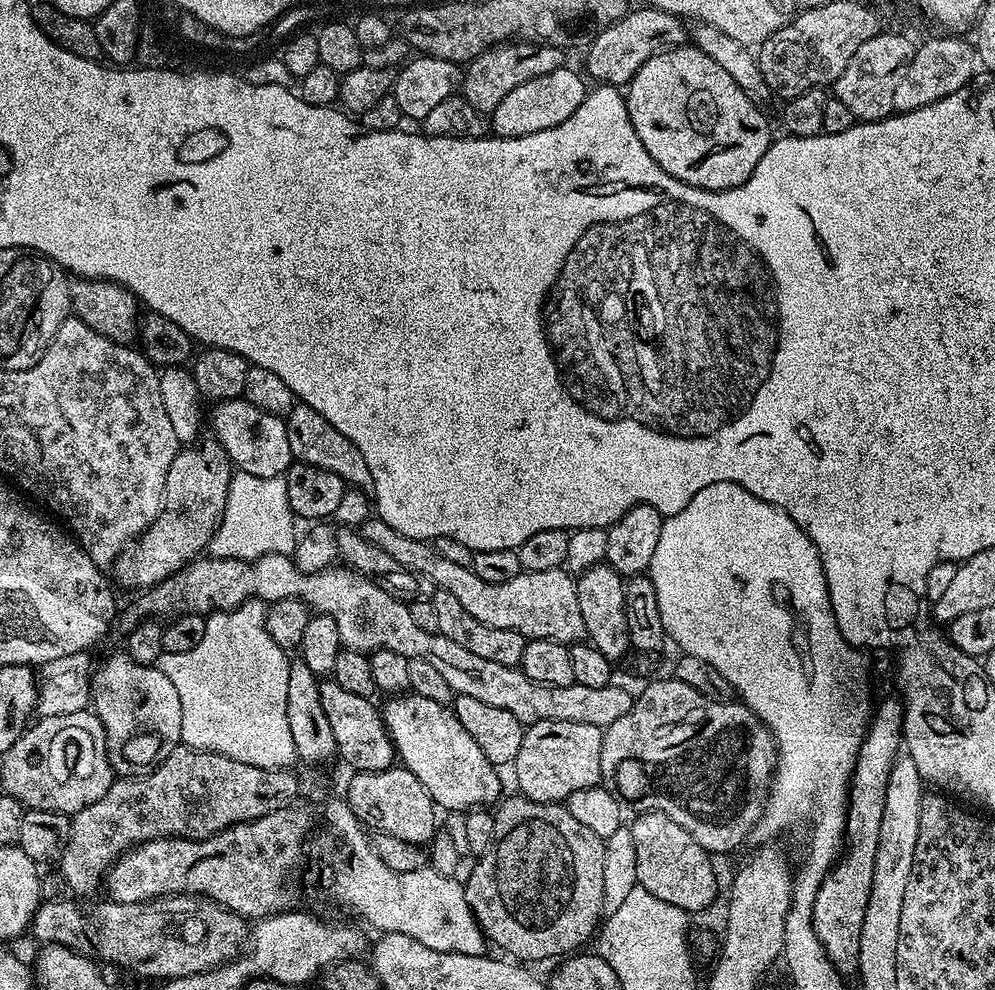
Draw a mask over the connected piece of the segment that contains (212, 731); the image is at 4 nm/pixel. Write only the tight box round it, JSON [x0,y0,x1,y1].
[158,599,298,770]

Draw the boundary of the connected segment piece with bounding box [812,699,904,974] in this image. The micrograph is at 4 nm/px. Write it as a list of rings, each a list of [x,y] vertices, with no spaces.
[[[899,699],[884,700],[875,705],[871,721],[860,747],[852,783],[848,785],[848,821],[844,827],[846,847],[832,869],[823,876],[813,900],[812,925],[818,942],[826,950],[837,972],[850,974],[858,966],[858,938],[874,874],[874,854],[878,848],[878,829],[882,826],[882,809],[886,806],[886,778],[892,764],[902,752],[904,705]]]

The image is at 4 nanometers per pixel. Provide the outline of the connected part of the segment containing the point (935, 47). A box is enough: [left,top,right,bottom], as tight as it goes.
[894,34,978,113]

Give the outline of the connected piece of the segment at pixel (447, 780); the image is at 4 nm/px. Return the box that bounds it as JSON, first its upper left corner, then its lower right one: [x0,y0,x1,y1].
[382,694,501,812]

